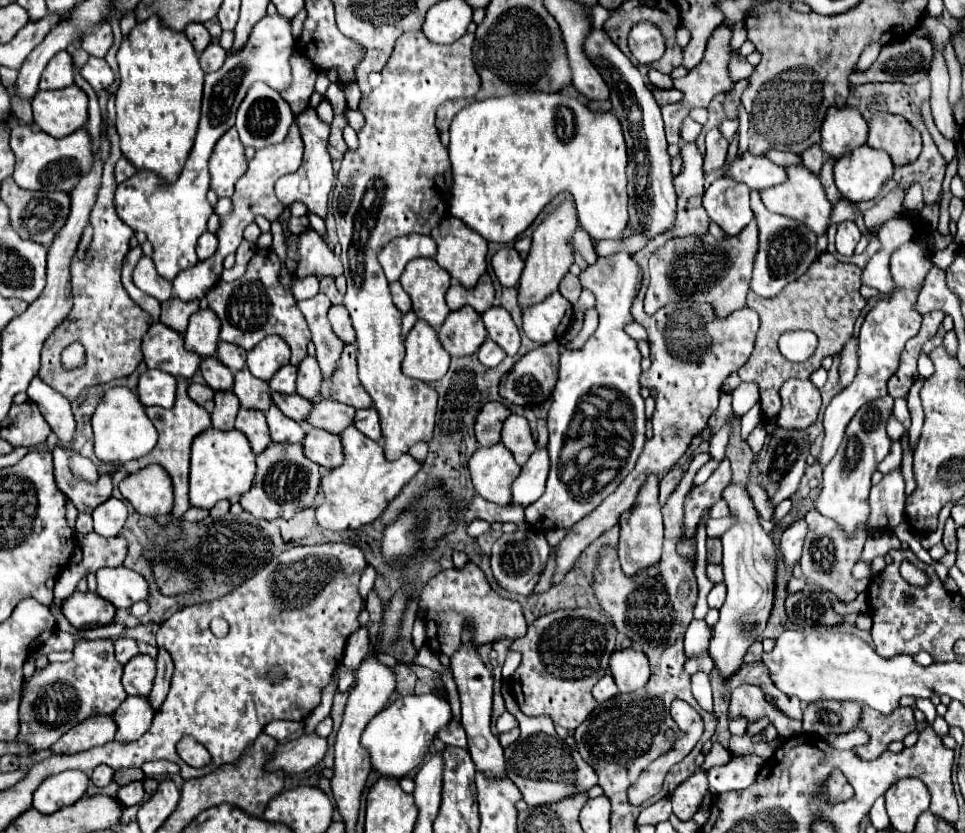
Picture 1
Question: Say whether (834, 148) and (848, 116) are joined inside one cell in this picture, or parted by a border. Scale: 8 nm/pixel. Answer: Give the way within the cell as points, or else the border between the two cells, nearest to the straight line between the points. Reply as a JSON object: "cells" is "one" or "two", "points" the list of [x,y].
{"cells":"one","points":[[839,131]]}

